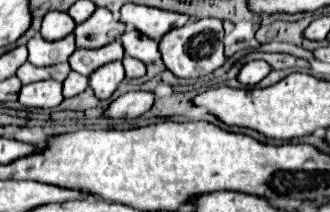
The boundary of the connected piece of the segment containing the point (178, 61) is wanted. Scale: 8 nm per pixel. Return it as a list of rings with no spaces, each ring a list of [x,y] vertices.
[[[201,18],[181,28],[173,28],[159,40],[159,52],[167,70],[173,72],[177,78],[197,80],[201,76],[207,76],[219,66],[223,66],[227,58],[223,44],[223,24],[217,18]]]

